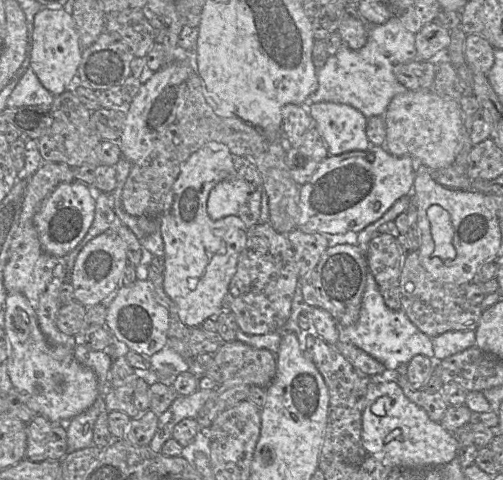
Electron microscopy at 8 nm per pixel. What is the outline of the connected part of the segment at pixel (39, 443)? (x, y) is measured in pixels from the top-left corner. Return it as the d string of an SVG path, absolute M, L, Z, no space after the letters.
M36 415L26 424L26 432L26 458L30 461L61 461L69 452L64 424L53 423L42 415Z

